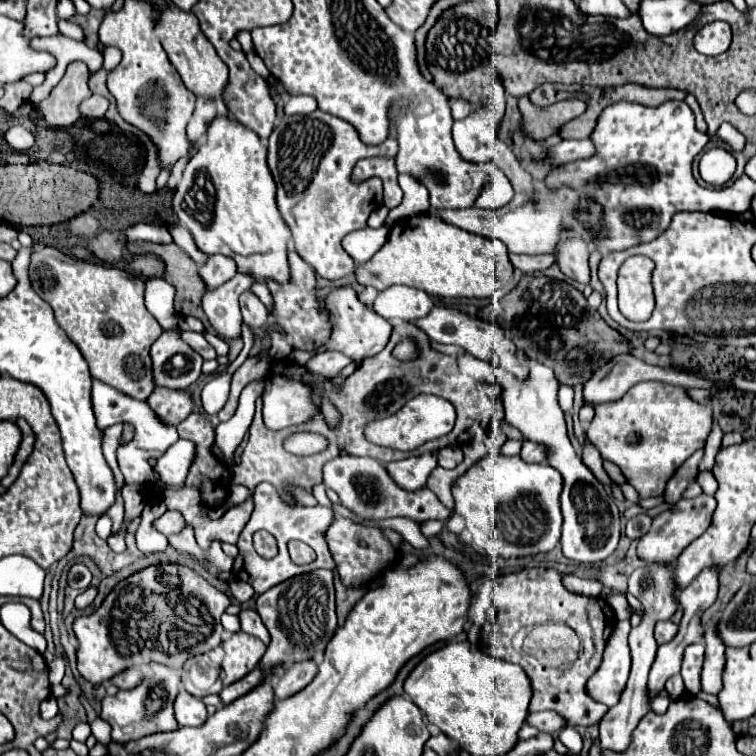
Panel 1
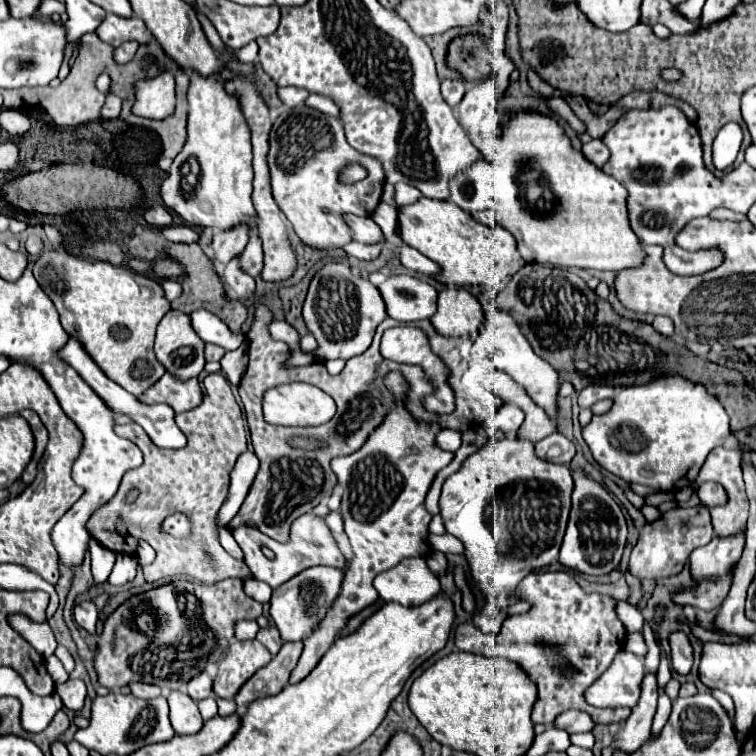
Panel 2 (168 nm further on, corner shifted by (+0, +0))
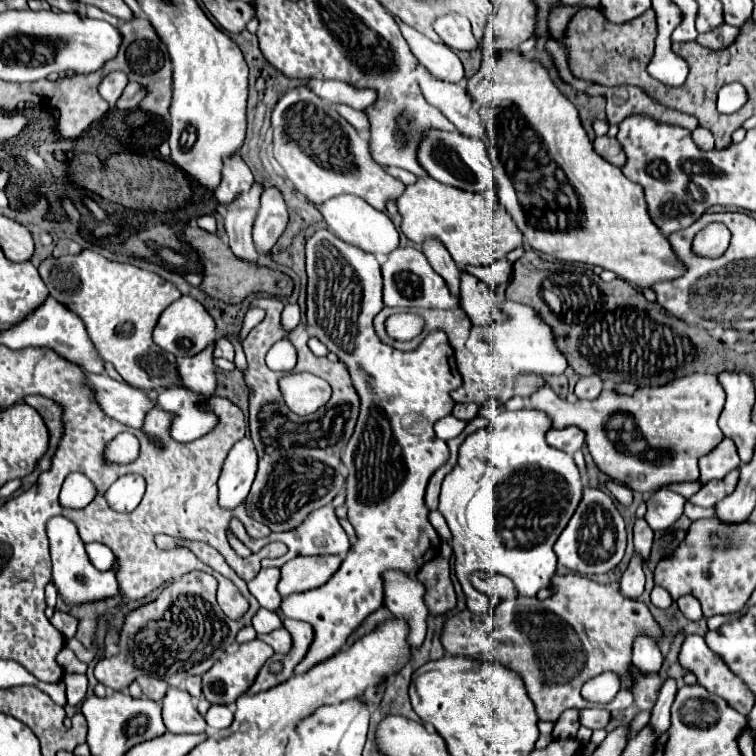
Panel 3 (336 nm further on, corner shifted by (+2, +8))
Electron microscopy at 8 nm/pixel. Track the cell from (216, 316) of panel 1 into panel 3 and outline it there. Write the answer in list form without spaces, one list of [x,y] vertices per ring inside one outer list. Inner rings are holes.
[[[270,187],[260,197],[260,211],[252,229],[254,245],[262,253],[270,253],[276,239],[282,235],[288,223],[288,209],[278,189]]]

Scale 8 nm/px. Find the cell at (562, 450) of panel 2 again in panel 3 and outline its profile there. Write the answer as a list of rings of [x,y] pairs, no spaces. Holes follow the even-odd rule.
[[[564,427],[564,429],[550,429],[546,441],[550,443],[550,447],[574,455],[582,447],[584,437],[586,435],[578,427]]]

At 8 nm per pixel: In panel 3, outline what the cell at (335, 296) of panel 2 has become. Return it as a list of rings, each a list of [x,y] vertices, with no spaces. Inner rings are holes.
[[[316,231],[306,241],[306,319],[314,329],[314,335],[338,355],[342,363],[348,365],[352,383],[360,395],[360,417],[352,439],[348,441],[342,463],[348,469],[346,477],[346,509],[348,521],[352,523],[358,541],[350,547],[342,567],[332,575],[328,583],[318,589],[290,595],[282,601],[282,613],[290,619],[300,619],[312,623],[316,639],[308,649],[308,655],[296,665],[296,673],[306,673],[316,663],[332,657],[342,649],[346,637],[364,621],[366,615],[382,605],[382,575],[388,569],[402,569],[406,573],[416,573],[426,559],[440,555],[442,539],[428,521],[428,507],[424,505],[424,489],[432,473],[448,461],[448,445],[434,433],[434,423],[452,413],[454,401],[450,392],[462,384],[462,377],[454,363],[454,351],[448,343],[444,331],[430,333],[422,345],[412,353],[396,351],[384,343],[374,333],[372,319],[382,311],[382,275],[380,263],[372,253],[366,253],[354,245],[336,239],[330,231]],[[404,415],[422,415],[420,429],[406,429],[402,425]]]

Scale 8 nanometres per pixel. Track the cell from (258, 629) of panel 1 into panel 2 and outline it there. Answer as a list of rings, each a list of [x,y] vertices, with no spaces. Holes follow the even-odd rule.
[[[270,625],[268,629],[260,629],[258,635],[256,635],[256,639],[258,639],[272,655],[276,655],[276,653],[280,651],[280,647],[282,647],[282,637],[280,637],[280,633],[278,633],[278,629],[276,629],[274,625]]]

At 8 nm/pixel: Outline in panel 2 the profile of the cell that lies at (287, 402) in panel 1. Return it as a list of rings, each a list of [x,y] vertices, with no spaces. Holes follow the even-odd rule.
[[[286,383],[286,385],[272,387],[264,395],[266,421],[278,423],[278,425],[300,425],[300,427],[320,425],[324,421],[324,397],[320,395],[326,395],[326,393],[322,393],[318,387],[310,383]]]

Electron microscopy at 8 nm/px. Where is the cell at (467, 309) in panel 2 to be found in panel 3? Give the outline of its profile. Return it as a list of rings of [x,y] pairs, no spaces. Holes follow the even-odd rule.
[[[438,241],[424,243],[422,247],[424,247],[424,255],[426,255],[428,263],[432,265],[432,269],[438,275],[442,275],[442,279],[448,283],[448,289],[452,291],[452,295],[460,297],[460,269],[456,267],[456,263],[448,255],[448,251]]]

